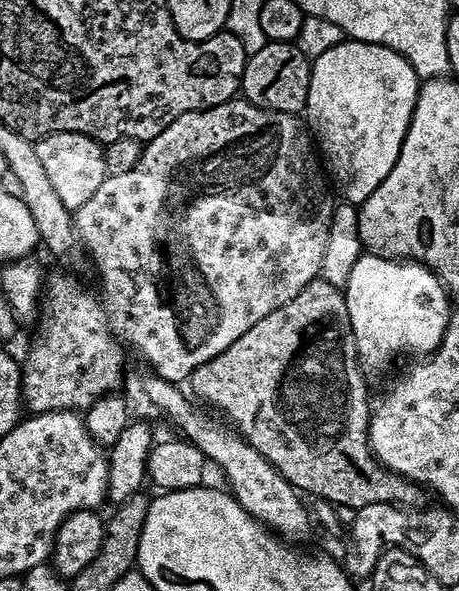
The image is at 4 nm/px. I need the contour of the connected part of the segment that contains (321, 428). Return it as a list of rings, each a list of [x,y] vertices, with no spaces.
[[[317,277],[308,282],[306,289],[302,289],[302,293],[298,293],[298,297],[294,297],[290,301],[286,301],[286,305],[274,309],[274,313],[266,313],[266,317],[262,317],[262,321],[258,321],[258,325],[254,325],[246,333],[242,333],[242,337],[238,337],[238,341],[234,341],[234,345],[222,349],[222,353],[218,353],[218,357],[210,357],[210,361],[198,365],[198,369],[194,369],[192,374],[190,386],[193,391],[191,394],[197,400],[205,399],[210,406],[225,411],[233,419],[231,422],[234,424],[235,430],[244,436],[245,441],[254,449],[258,449],[258,453],[262,453],[262,457],[266,457],[266,461],[270,461],[270,465],[274,465],[274,469],[278,469],[278,473],[282,473],[282,477],[286,477],[286,481],[290,481],[290,485],[305,496],[325,499],[327,503],[340,509],[343,507],[355,509],[375,503],[393,505],[416,503],[422,494],[421,488],[377,463],[376,456],[372,453],[372,447],[368,444],[370,398],[368,399],[368,387],[364,384],[363,374],[365,375],[365,372],[361,368],[360,357],[357,355],[354,345],[354,333],[350,329],[350,313],[346,313],[344,292],[341,288],[330,285],[323,277]]]

